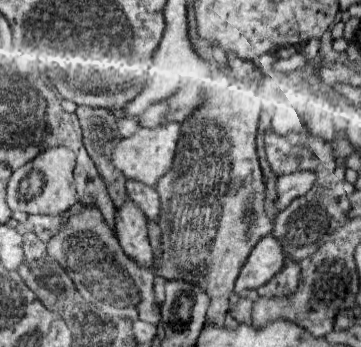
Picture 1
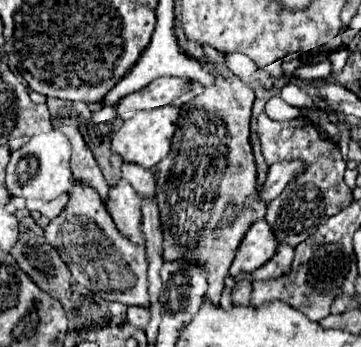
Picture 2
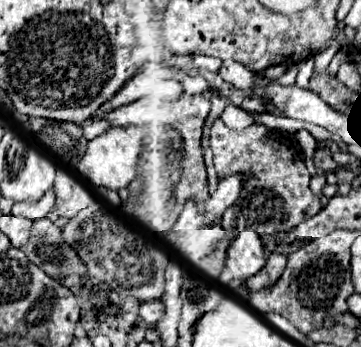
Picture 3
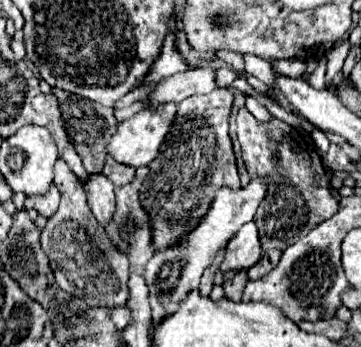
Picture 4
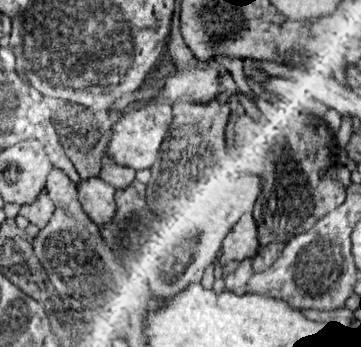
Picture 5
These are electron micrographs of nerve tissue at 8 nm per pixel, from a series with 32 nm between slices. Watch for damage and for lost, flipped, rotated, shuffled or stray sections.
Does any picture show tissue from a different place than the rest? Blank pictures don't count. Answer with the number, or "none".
none

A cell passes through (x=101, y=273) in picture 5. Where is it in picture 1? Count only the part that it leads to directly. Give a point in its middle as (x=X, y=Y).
(x=101, y=272)

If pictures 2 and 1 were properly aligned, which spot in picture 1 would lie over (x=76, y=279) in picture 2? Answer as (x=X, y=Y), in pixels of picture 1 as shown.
(x=80, y=293)

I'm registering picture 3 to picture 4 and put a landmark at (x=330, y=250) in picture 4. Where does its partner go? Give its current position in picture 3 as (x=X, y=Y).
(x=341, y=254)

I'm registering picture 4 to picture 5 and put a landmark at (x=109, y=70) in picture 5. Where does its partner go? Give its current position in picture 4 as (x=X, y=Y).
(x=113, y=68)

